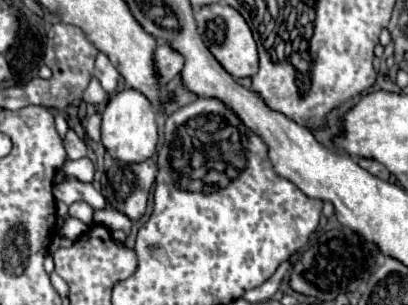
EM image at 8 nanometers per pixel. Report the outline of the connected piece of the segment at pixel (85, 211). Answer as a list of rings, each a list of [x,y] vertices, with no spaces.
[[[76,201],[76,203],[70,205],[68,215],[70,215],[70,217],[78,217],[78,219],[82,219],[86,225],[92,225],[94,209],[92,209],[88,203],[84,203],[84,201]]]

